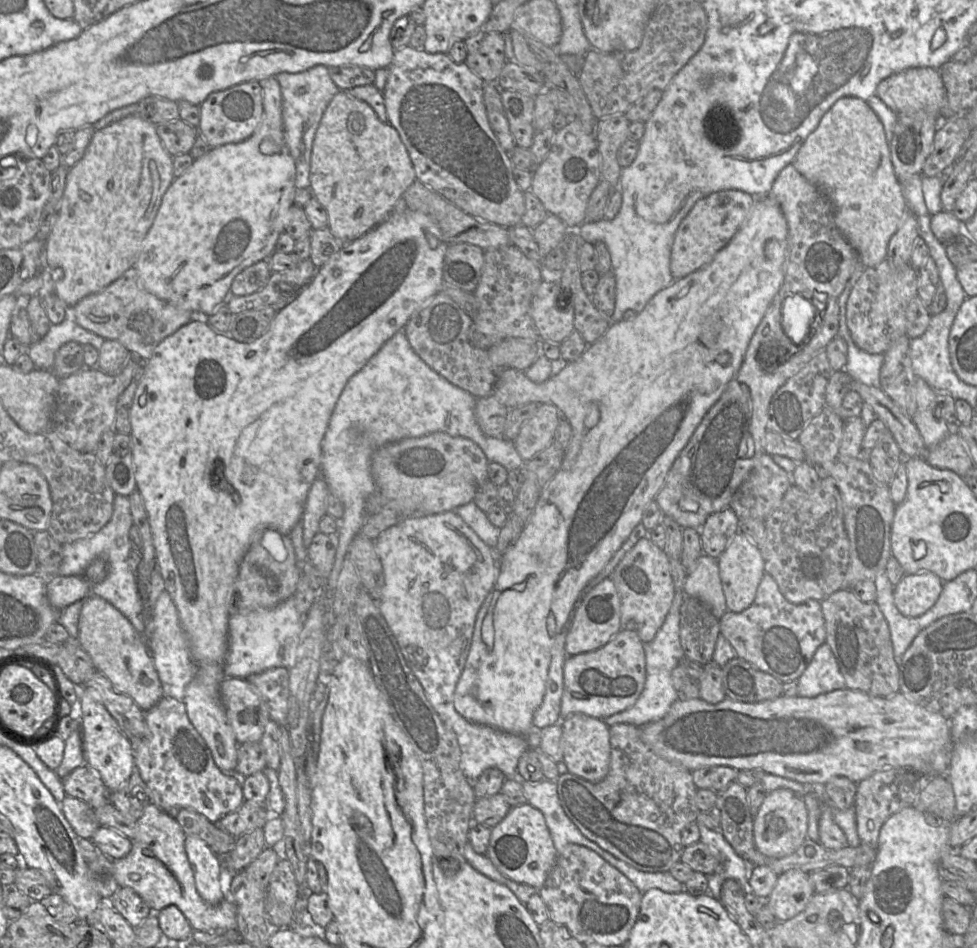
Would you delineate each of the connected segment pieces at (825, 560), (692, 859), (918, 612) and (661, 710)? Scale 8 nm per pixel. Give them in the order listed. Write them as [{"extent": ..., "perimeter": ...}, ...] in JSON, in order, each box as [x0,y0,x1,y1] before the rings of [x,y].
[{"extent":[757,475,849,604],"perimeter":[[[823,475],[817,487],[814,488],[813,491],[803,491],[796,485],[792,484],[786,491],[780,506],[764,520],[764,524],[765,537],[763,542],[758,544],[757,547],[759,548],[764,560],[765,573],[770,574],[774,578],[778,584],[780,592],[787,601],[793,604],[801,604],[810,599],[821,602],[834,592],[843,589],[843,582],[849,564],[849,539],[844,527],[844,509],[842,499],[837,484],[831,476]]]},{"extent":[681,841,725,875],"perimeter":[[[698,841],[684,848],[681,861],[696,872],[711,875],[723,870],[725,856],[717,848]]]},{"extent":[894,572,943,617],"perimeter":[[[932,572],[906,574],[894,586],[894,604],[903,616],[919,617],[937,602],[943,584]]]},{"extent":[604,590,687,727],"perimeter":[[[684,590],[676,591],[663,625],[652,641],[644,643],[646,657],[644,689],[633,706],[604,720],[609,727],[620,723],[630,723],[642,727],[656,722],[664,717],[671,705],[680,697],[680,693],[673,686],[671,674],[673,669],[679,665],[681,658],[685,656],[680,642],[680,607],[685,596],[687,595]]]}]

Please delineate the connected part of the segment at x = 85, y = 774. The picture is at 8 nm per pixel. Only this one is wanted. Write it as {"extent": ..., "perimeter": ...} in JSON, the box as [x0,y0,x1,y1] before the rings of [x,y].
{"extent":[61,764,110,809],"perimeter":[[[87,764],[74,769],[61,781],[66,795],[83,800],[93,809],[110,803],[110,790],[98,773]]]}

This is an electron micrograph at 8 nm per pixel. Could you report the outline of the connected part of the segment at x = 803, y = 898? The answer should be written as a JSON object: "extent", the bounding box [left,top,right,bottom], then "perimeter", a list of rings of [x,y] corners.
{"extent":[768,869,814,921],"perimeter":[[[792,869],[779,875],[768,906],[778,921],[787,921],[802,912],[814,894],[809,874]]]}

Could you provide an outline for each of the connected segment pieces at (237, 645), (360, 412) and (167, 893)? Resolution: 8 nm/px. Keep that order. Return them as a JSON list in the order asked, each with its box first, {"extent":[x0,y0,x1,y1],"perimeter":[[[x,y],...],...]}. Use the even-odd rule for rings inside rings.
[{"extent":[224,598,303,678],"perimeter":[[[289,598],[272,609],[232,614],[228,622],[228,651],[224,662],[225,677],[248,678],[271,668],[295,664],[296,648],[303,617]]]},{"extent":[320,331,524,516],"perimeter":[[[399,331],[392,338],[390,338],[380,348],[380,350],[348,380],[336,403],[335,409],[332,413],[327,430],[322,440],[320,475],[327,483],[329,493],[333,494],[342,503],[344,509],[343,516],[346,515],[346,508],[354,508],[354,501],[351,499],[351,497],[349,497],[349,494],[350,491],[354,490],[355,485],[360,481],[362,474],[365,473],[365,468],[367,468],[368,459],[370,458],[370,456],[374,454],[380,447],[386,444],[399,442],[404,439],[422,437],[435,432],[444,432],[454,437],[465,437],[475,442],[482,449],[489,462],[497,462],[504,466],[507,470],[521,468],[524,460],[517,452],[513,441],[503,436],[487,436],[480,429],[474,414],[476,400],[477,398],[475,396],[473,396],[466,390],[463,390],[462,388],[450,383],[447,379],[432,370],[412,349],[404,332]]]},{"extent":[113,803,237,930],"perimeter":[[[150,803],[136,821],[131,851],[113,860],[116,881],[119,886],[131,887],[155,912],[176,905],[194,930],[237,929],[236,905],[230,898],[226,896],[217,904],[209,904],[197,892],[194,872],[185,851],[185,838],[186,834],[176,819]]]}]

